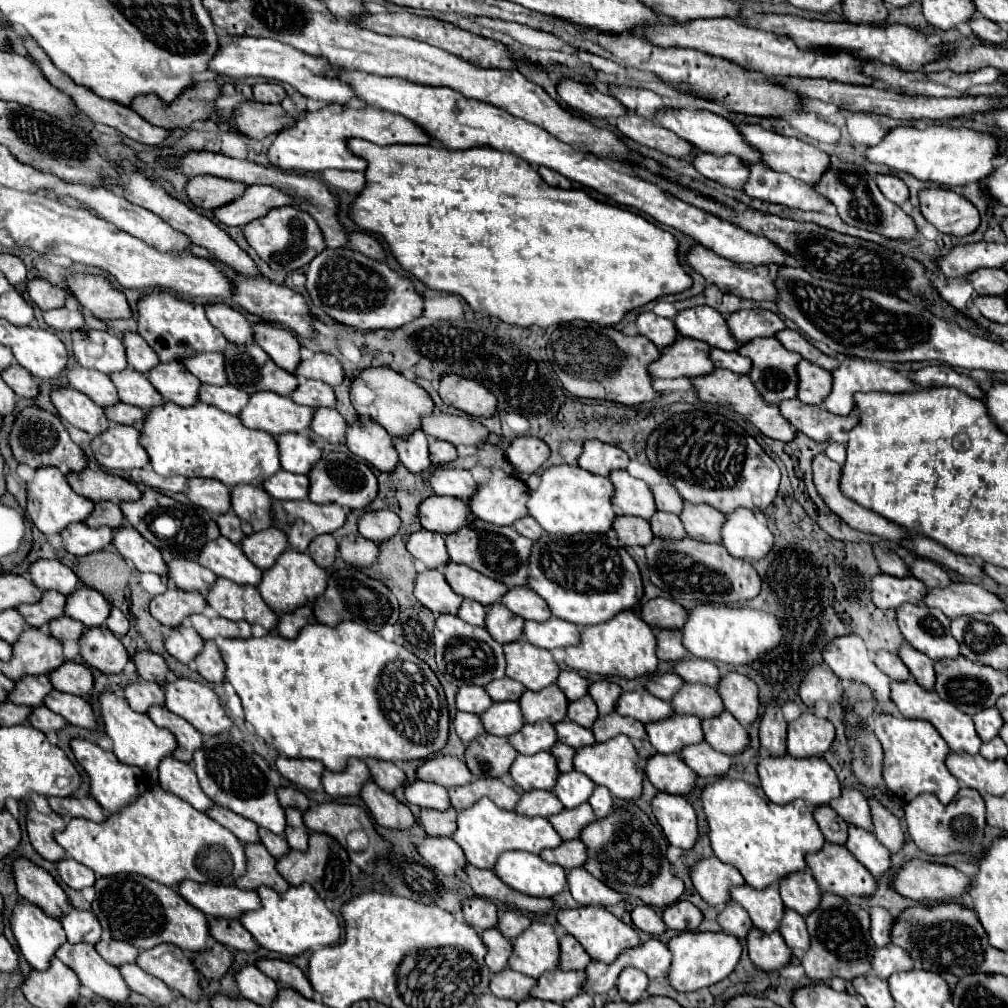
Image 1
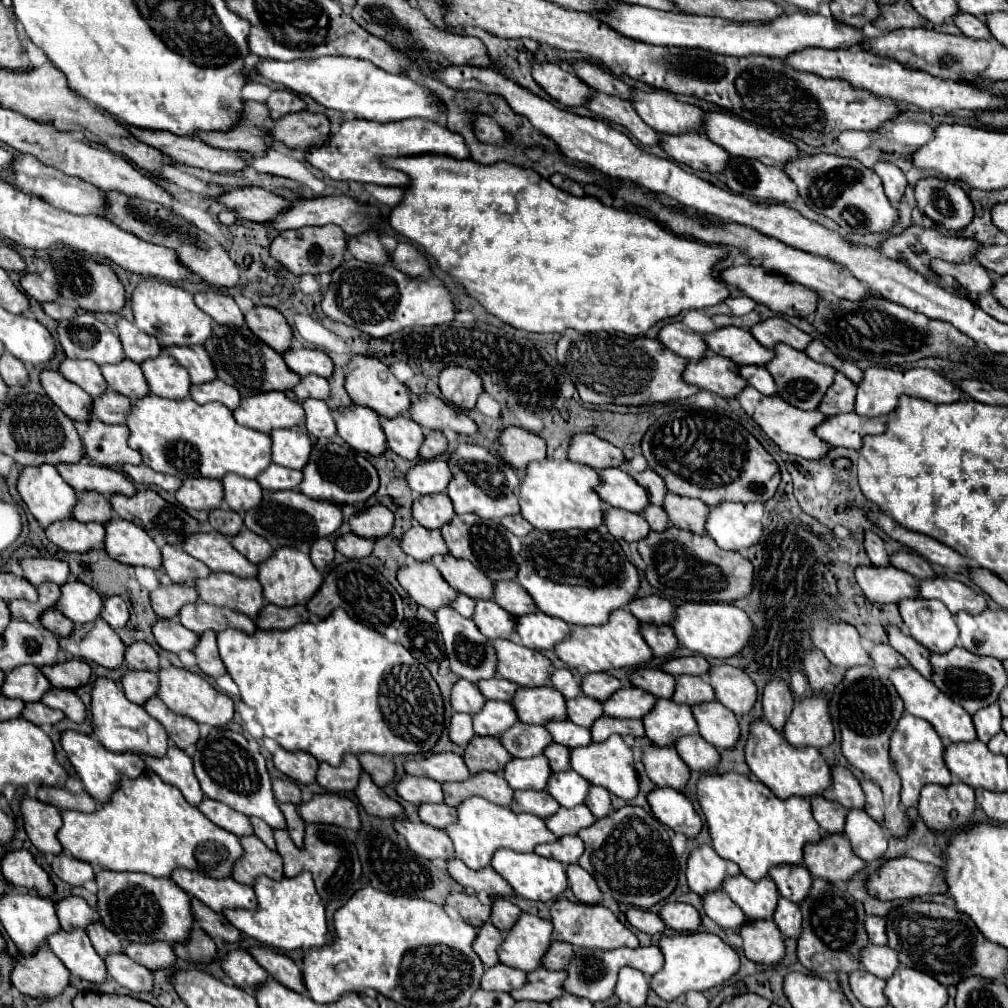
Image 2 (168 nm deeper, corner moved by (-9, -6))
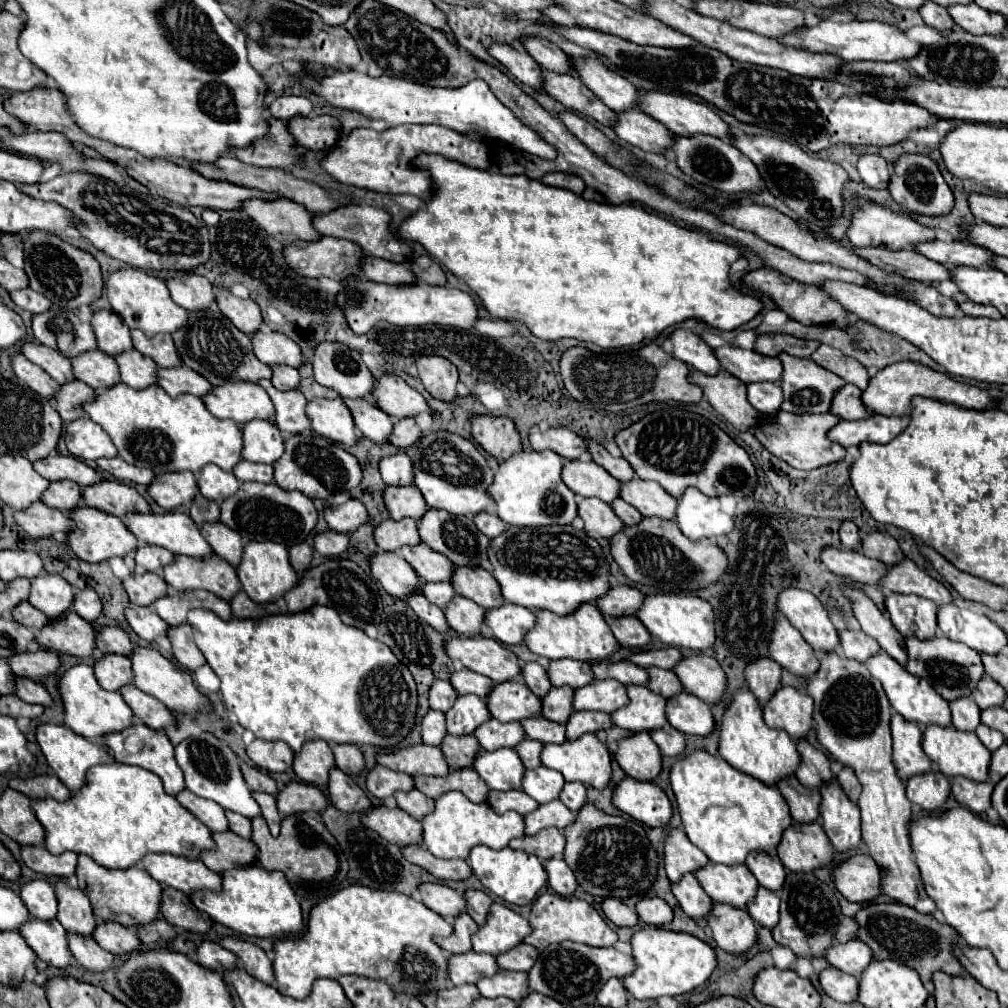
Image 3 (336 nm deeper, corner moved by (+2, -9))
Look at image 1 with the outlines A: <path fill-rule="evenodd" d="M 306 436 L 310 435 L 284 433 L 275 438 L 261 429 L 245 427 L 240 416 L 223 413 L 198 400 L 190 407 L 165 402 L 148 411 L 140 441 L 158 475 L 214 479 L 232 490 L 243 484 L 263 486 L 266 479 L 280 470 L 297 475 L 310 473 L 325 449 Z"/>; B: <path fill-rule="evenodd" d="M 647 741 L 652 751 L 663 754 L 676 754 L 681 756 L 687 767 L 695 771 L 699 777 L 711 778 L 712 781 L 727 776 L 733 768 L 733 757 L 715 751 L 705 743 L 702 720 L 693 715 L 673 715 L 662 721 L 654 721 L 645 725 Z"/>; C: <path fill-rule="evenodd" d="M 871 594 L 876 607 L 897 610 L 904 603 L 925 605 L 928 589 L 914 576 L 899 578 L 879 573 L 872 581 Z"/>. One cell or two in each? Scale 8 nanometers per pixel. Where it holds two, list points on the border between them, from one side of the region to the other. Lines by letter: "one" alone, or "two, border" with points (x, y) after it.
A: two, border (276, 438), (278, 458), (282, 469)
B: two, border (704, 742), (686, 746), (681, 751), (681, 755)
C: one

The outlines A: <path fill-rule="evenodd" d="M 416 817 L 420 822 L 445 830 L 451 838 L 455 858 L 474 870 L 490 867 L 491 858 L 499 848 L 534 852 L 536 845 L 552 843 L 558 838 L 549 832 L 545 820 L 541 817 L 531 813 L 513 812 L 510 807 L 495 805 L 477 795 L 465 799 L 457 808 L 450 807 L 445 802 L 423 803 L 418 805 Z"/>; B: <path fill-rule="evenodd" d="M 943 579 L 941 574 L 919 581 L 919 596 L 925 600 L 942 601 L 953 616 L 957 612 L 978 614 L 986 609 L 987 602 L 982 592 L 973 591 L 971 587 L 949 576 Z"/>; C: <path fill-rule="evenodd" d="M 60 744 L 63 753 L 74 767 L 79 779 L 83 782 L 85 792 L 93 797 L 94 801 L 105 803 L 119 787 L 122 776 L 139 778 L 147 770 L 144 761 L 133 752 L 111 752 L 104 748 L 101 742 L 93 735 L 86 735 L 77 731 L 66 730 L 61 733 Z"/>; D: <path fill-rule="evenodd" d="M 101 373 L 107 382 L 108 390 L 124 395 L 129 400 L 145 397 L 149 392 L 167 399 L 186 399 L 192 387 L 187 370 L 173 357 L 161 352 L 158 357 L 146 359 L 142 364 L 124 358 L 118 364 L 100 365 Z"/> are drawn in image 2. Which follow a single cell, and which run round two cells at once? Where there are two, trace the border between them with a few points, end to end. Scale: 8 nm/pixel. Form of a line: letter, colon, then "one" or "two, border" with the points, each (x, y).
A: two, border (457, 808), (455, 820), (443, 829)
B: one
C: one
D: two, border (140, 364), (140, 371), (146, 380), (149, 391)

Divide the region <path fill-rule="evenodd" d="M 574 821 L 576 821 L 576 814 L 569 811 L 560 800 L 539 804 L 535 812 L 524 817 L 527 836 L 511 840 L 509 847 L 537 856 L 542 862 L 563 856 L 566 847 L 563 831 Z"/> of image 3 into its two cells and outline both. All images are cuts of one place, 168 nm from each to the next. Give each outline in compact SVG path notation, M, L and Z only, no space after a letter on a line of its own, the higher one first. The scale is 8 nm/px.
M553 800L548 804L539 804L535 812L524 817L525 833L528 836L539 835L546 828L556 828L564 831L564 828L571 826L576 821L576 814L569 811L569 808L560 800Z
M552 827L541 831L539 835L527 835L511 840L509 847L516 851L526 852L528 855L537 856L542 862L547 862L551 858L563 856L566 838L563 831Z

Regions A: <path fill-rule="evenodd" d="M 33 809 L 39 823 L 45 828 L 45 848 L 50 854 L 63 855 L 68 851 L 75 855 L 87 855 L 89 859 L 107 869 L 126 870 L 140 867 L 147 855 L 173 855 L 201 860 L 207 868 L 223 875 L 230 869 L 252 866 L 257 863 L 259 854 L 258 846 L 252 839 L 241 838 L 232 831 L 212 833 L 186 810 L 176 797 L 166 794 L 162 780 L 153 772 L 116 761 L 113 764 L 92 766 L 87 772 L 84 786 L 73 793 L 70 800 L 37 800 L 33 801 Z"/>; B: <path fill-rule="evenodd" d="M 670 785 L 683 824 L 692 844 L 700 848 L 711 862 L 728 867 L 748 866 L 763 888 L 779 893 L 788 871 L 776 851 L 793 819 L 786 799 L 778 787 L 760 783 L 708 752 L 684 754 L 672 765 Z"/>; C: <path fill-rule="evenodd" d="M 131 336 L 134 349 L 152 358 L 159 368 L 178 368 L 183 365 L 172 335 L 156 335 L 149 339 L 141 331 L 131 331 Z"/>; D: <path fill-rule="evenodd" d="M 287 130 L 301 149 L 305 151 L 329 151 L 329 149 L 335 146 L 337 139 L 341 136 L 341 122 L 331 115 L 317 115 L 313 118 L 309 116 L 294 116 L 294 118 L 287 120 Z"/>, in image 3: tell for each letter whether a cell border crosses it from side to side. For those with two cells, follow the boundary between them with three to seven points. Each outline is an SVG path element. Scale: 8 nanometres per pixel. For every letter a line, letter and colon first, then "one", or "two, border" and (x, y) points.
A: two, border (212, 833), (211, 837), (215, 847), (211, 850), (206, 850), (200, 856), (201, 859)
B: two, border (775, 854), (751, 853), (746, 858), (745, 864)
C: one
D: one

